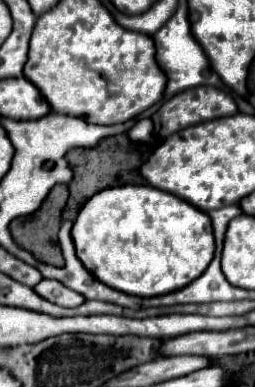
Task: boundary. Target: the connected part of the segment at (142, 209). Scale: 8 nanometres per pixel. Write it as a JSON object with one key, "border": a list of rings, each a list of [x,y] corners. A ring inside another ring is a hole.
{"border":[[[149,185],[99,191],[79,211],[71,237],[79,261],[95,279],[137,297],[155,297],[187,287],[207,269],[215,253],[209,215]]]}

